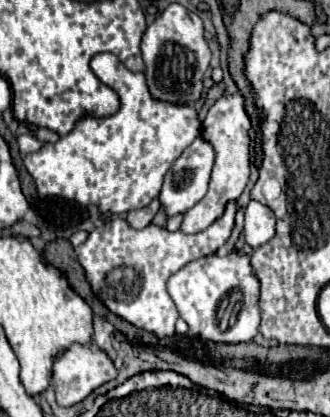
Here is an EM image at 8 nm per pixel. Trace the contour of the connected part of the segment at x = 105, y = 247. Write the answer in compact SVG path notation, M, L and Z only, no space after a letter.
M228 202L224 214L198 234L184 234L182 230L170 232L164 226L148 224L144 230L128 226L124 218L112 218L102 227L90 232L88 240L76 248L78 262L82 264L94 294L120 318L136 328L154 332L156 336L172 336L178 320L176 304L172 302L166 282L172 274L184 268L188 262L216 254L220 246L230 238L234 228L236 202Z

